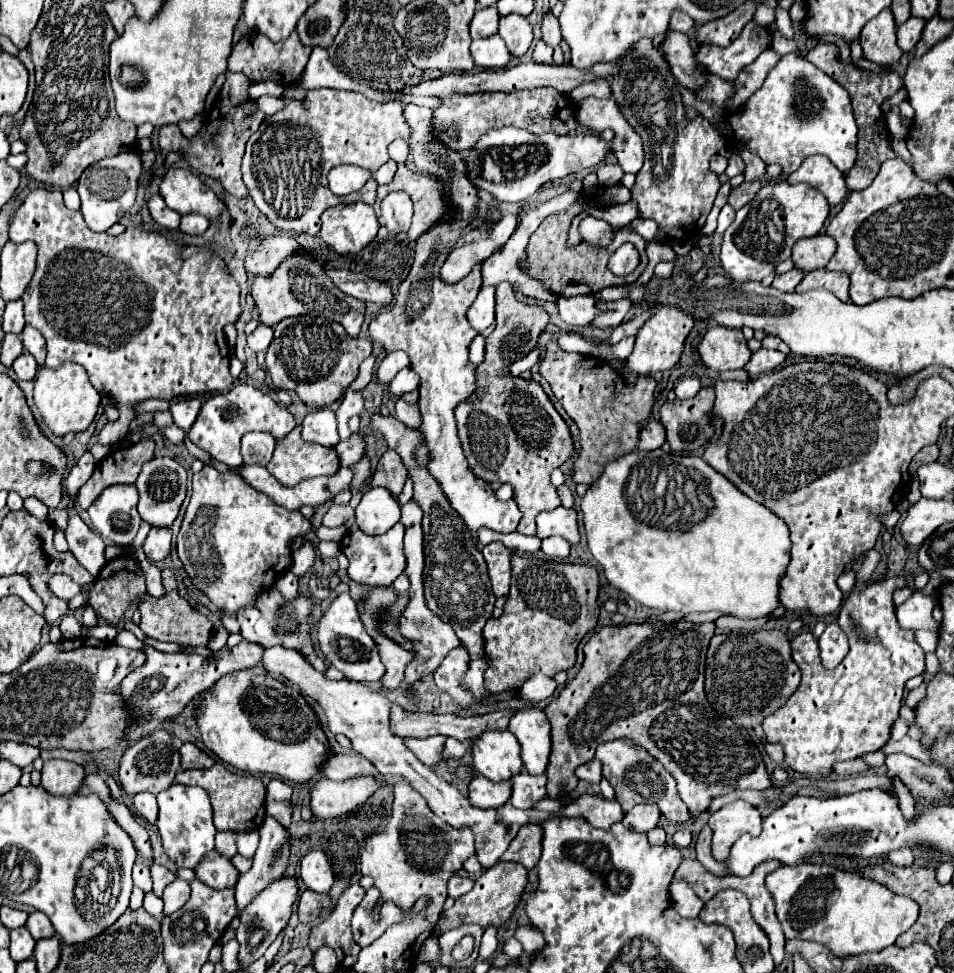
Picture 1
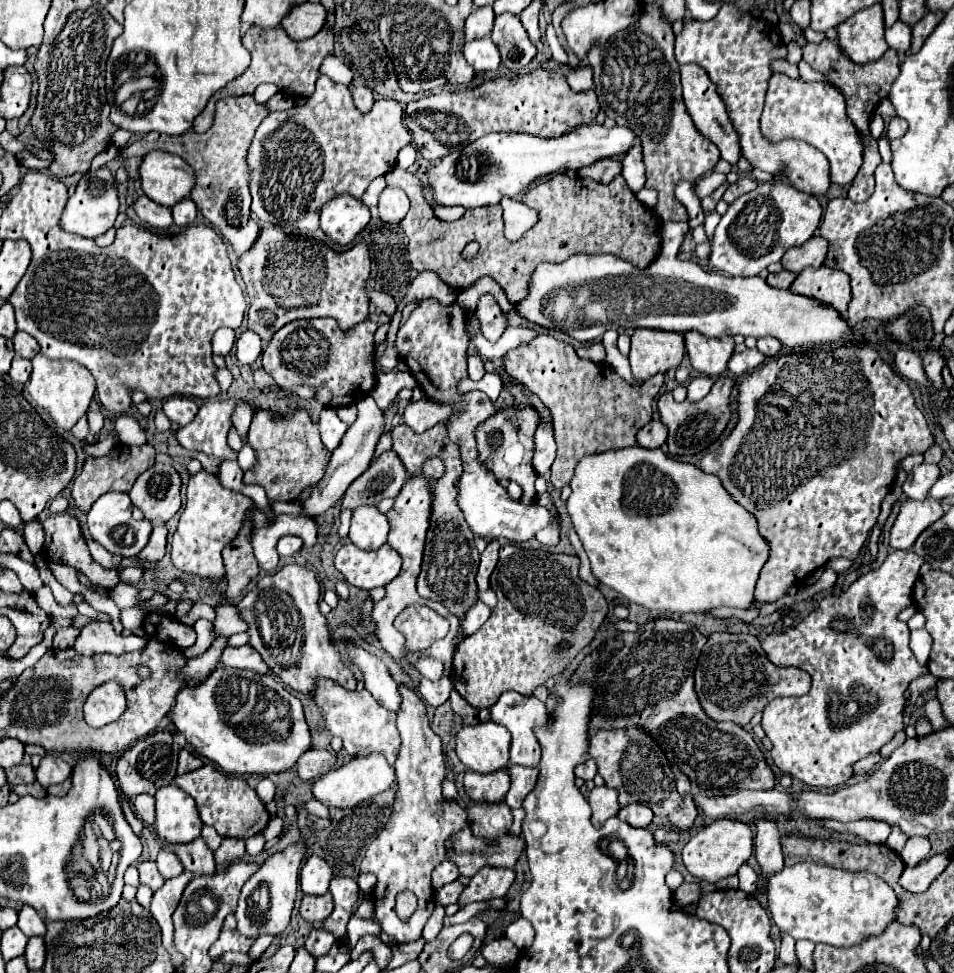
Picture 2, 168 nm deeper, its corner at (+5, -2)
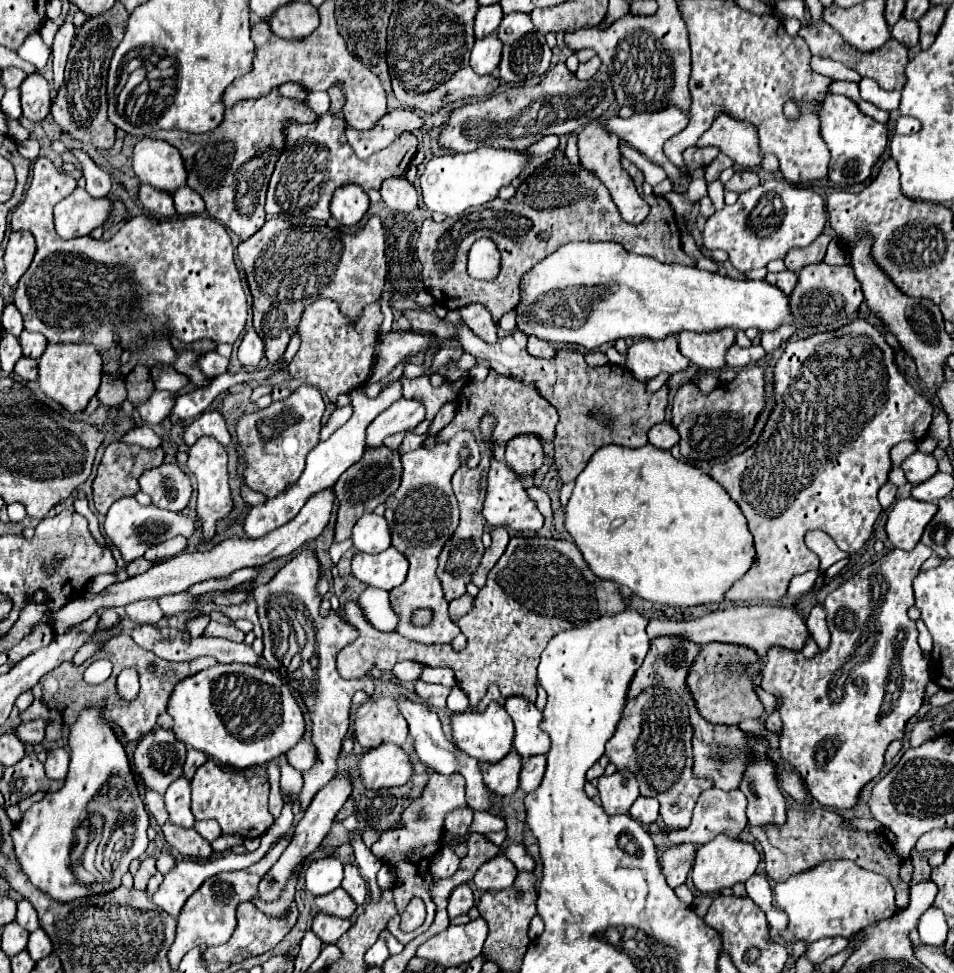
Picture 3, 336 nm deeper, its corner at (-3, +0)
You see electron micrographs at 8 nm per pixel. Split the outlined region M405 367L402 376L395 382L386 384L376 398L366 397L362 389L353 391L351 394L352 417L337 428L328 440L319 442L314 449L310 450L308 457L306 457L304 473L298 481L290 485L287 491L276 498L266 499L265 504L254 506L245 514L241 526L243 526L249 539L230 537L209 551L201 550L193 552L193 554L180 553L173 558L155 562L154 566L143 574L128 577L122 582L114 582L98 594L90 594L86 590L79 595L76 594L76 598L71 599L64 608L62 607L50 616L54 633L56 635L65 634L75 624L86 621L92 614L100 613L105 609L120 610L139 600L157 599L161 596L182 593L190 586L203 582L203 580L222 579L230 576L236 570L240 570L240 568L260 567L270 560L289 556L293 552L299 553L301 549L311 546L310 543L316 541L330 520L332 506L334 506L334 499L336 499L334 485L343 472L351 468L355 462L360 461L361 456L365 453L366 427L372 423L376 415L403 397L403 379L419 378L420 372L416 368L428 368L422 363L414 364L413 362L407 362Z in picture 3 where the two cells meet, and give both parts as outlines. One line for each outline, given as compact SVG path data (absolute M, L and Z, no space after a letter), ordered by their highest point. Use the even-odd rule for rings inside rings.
M407 362L405 367L402 376L395 382L386 384L386 386L380 390L376 398L366 397L362 389L353 391L351 394L353 405L352 417L350 417L348 421L345 421L345 424L337 428L328 440L326 439L319 442L314 449L310 450L308 457L306 457L304 473L302 473L298 481L290 485L287 491L276 496L276 498L266 499L265 504L254 506L245 514L241 526L243 526L244 532L249 539L262 538L270 534L270 532L276 531L276 528L288 524L290 520L296 518L298 512L300 512L305 501L307 501L310 496L326 488L334 487L343 472L346 472L348 468L351 468L352 464L361 460L361 456L365 453L366 427L372 423L376 415L380 414L380 412L383 412L386 408L394 404L394 402L397 402L397 400L403 397L403 379L419 378L420 372L418 372L416 368L428 368L422 363L414 364L413 362Z
M326 488L310 496L296 518L290 520L288 524L276 528L276 531L270 532L267 536L247 540L240 537L230 537L221 541L209 551L201 550L193 552L193 554L180 553L173 558L155 562L154 566L143 574L128 577L122 582L114 582L108 588L98 592L98 594L90 594L86 590L79 595L76 594L76 598L71 599L64 608L62 607L58 612L56 611L50 616L50 623L54 628L54 633L56 635L65 634L75 624L86 621L92 614L100 613L108 608L120 610L128 606L128 604L139 600L157 599L161 598L161 596L182 593L190 586L203 582L203 580L222 579L230 576L236 570L240 570L240 568L260 567L275 558L289 556L293 552L299 553L301 549L311 546L310 543L316 541L326 524L328 524L333 509L332 506L334 506L334 499L336 499L334 488Z

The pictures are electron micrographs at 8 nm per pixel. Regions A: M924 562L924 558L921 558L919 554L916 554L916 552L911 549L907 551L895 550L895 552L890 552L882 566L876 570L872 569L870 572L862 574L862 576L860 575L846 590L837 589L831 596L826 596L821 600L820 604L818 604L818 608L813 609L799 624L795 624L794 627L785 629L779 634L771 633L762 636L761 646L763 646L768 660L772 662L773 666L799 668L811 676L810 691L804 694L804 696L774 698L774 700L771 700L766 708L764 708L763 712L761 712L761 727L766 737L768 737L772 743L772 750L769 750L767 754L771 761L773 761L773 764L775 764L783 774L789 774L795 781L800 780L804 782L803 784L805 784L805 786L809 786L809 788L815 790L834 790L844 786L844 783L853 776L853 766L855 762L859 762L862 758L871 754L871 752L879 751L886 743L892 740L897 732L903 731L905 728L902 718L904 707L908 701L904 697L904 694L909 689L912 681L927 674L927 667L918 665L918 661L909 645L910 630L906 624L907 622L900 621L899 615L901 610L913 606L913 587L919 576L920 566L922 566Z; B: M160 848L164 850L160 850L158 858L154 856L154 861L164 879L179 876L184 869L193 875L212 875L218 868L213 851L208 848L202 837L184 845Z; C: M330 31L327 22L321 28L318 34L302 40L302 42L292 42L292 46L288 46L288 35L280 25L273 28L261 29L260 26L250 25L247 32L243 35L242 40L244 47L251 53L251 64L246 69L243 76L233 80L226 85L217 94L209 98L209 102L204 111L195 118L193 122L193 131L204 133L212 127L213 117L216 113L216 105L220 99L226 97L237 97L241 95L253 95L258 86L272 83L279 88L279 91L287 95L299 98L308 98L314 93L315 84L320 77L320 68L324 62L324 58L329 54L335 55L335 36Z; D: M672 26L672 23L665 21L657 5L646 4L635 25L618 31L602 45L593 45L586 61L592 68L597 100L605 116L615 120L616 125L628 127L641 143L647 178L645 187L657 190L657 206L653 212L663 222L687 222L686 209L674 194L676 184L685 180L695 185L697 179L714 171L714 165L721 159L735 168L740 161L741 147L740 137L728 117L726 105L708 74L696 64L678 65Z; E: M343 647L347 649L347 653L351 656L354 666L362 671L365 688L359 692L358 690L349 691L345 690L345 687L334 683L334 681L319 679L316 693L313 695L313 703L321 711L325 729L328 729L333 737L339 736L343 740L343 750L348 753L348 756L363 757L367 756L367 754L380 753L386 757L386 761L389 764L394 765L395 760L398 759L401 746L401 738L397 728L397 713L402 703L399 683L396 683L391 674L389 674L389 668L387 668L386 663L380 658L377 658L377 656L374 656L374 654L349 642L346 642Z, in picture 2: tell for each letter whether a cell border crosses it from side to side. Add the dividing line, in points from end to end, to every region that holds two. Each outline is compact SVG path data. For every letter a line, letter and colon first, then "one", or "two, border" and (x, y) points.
A: one
B: two, border (168, 846), (177, 857), (184, 868)
C: one
D: two, border (679, 65), (682, 99), (685, 110), (697, 131), (717, 147), (721, 158)
E: two, border (365, 686), (376, 700), (387, 709), (396, 713)

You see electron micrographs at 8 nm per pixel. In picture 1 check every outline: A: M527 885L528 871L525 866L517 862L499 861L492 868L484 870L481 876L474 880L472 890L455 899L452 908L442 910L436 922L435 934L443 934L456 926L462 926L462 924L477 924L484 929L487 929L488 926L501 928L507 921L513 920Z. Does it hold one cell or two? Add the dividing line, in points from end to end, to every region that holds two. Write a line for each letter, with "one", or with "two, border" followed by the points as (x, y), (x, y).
A: one

